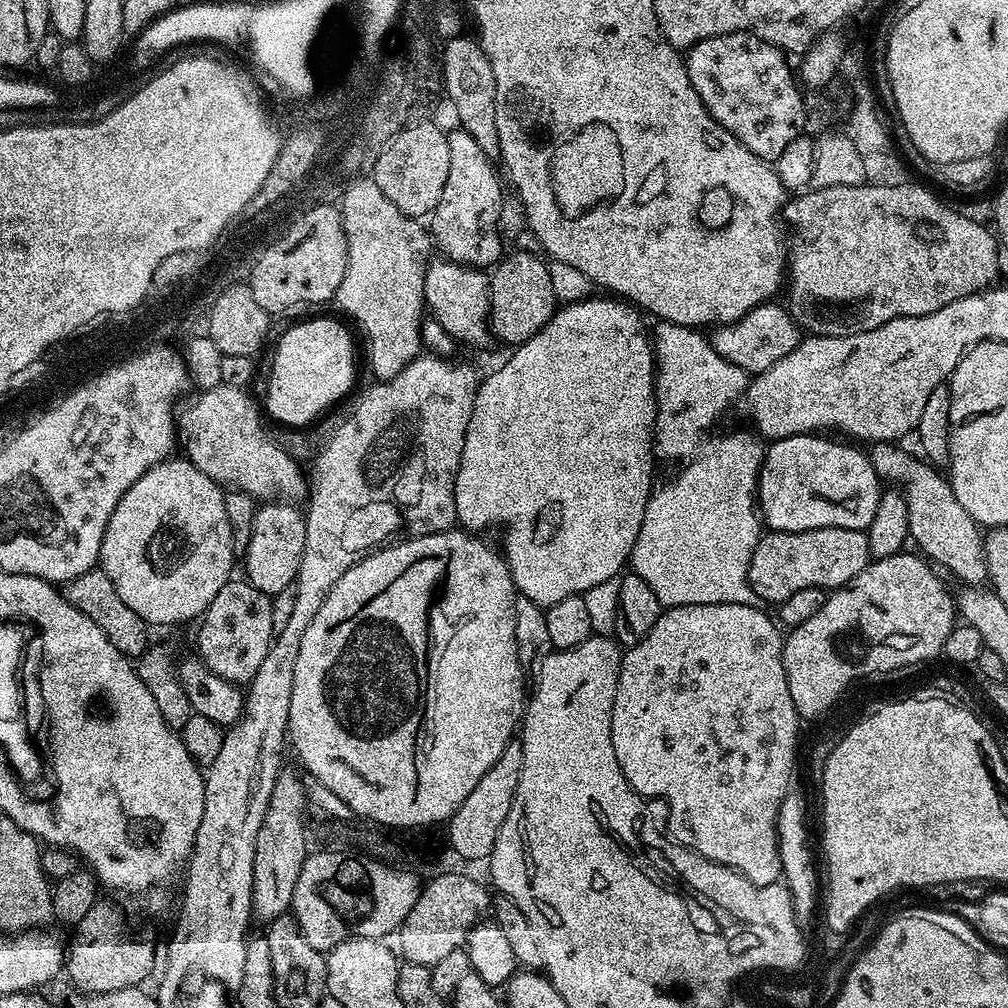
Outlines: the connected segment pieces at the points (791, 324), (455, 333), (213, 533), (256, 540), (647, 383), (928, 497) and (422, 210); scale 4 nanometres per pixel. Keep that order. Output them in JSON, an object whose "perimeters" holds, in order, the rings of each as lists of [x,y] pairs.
{"perimeters":[[[[765,302],[758,305],[753,312],[748,312],[735,324],[719,325],[711,333],[710,343],[722,358],[734,362],[734,366],[738,366],[743,372],[755,374],[770,370],[770,366],[786,358],[790,350],[798,347],[801,339],[802,329],[793,320],[792,313],[787,307],[780,305],[779,308],[776,302]]],[[[433,258],[428,262],[424,279],[424,302],[431,319],[442,322],[442,330],[461,345],[487,346],[492,311],[492,289],[487,271],[456,264],[447,258]]],[[[187,458],[176,459],[163,460],[146,470],[146,474],[122,494],[114,514],[110,514],[98,561],[99,567],[114,582],[114,590],[118,590],[122,602],[152,626],[184,624],[203,617],[210,602],[218,598],[218,590],[222,590],[233,575],[232,531],[224,505],[225,489],[206,478]]],[[[264,502],[257,507],[254,514],[250,542],[242,557],[245,572],[243,575],[249,584],[270,597],[277,596],[296,583],[302,550],[306,546],[305,513],[296,508],[299,507],[292,502]]],[[[604,294],[565,303],[557,307],[556,315],[549,318],[546,326],[542,326],[534,338],[515,345],[513,352],[516,353],[497,372],[490,373],[485,380],[483,377],[476,389],[474,410],[466,430],[466,442],[462,446],[460,469],[456,475],[456,518],[461,529],[473,534],[483,533],[483,528],[504,528],[502,555],[508,564],[516,591],[545,610],[554,602],[562,602],[562,598],[581,595],[598,586],[598,582],[620,576],[620,567],[629,563],[634,542],[638,542],[638,530],[642,530],[642,518],[654,491],[652,460],[656,430],[656,358],[653,341],[646,328],[644,332],[639,315],[641,313],[633,305]]],[[[876,442],[871,445],[870,459],[872,466],[881,481],[890,483],[904,494],[906,502],[906,514],[908,515],[908,535],[911,543],[917,544],[919,551],[933,565],[945,568],[948,572],[953,572],[958,579],[964,580],[965,585],[980,586],[988,580],[988,567],[986,566],[986,558],[984,557],[984,536],[982,535],[981,525],[976,523],[974,518],[970,518],[970,514],[966,514],[962,502],[958,502],[958,498],[954,498],[954,490],[952,489],[952,481],[939,467],[933,466],[925,462],[919,455],[911,456],[906,449],[900,448],[896,442]]],[[[435,122],[409,124],[407,128],[397,134],[382,151],[375,157],[371,179],[376,181],[378,190],[402,210],[402,214],[417,218],[431,217],[435,212],[438,202],[442,202],[442,190],[446,187],[446,178],[450,178],[450,142],[448,132],[440,129]]]]}

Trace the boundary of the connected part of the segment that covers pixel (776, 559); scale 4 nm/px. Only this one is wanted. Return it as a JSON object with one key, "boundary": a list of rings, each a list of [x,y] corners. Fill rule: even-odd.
{"boundary":[[[819,528],[805,532],[773,532],[761,535],[754,546],[754,554],[748,567],[748,581],[754,590],[757,601],[769,600],[779,606],[798,590],[810,587],[835,590],[851,582],[870,562],[868,554],[868,533],[859,528]]]}

